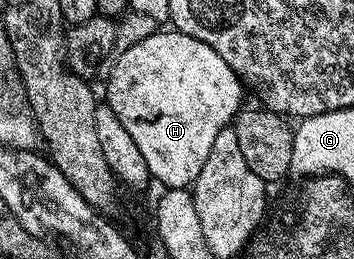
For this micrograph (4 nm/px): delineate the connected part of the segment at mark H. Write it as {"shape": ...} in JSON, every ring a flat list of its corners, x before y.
{"shape":[[157,31,150,39,134,43,130,51,116,58,106,78,106,104,118,117,118,123,129,132,130,139,134,139,138,151,142,151,142,159,146,159,146,167,150,167,153,178,169,189,188,189,198,179,202,163,206,163,206,155,210,155,210,147,214,147,214,139,218,139,218,131,229,128,242,109,242,82,214,47,185,33,171,32]]}

